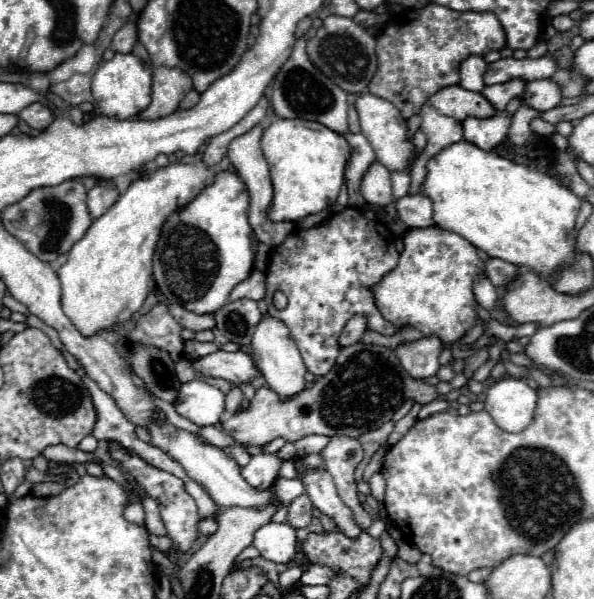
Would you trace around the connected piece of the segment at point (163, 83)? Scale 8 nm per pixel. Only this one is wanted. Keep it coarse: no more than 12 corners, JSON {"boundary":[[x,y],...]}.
{"boundary":[[155,68],[151,104],[137,118],[179,108],[193,80],[179,68]]}

